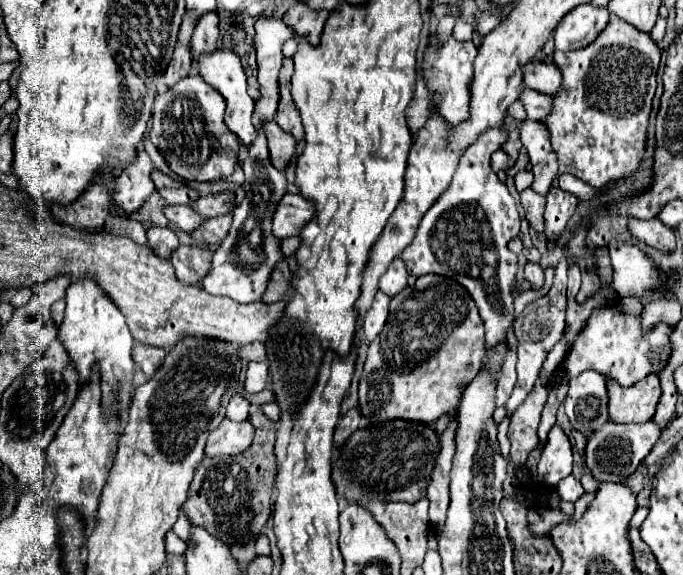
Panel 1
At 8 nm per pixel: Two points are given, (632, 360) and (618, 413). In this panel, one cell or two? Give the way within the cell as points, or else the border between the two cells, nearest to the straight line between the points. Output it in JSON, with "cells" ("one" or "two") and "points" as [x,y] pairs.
{"cells":"two","points":[[608,378],[613,378],[620,386],[628,387],[647,378],[648,374],[656,373],[658,375]]}

